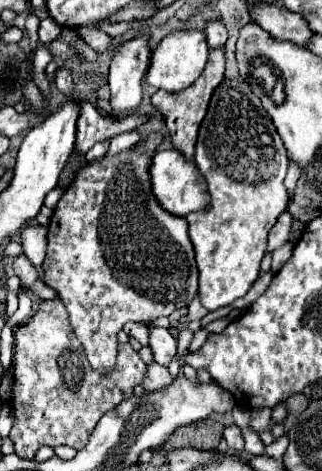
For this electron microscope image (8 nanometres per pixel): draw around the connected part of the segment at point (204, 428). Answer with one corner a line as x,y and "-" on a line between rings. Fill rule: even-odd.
202,419
194,421
190,425
178,427
168,441
164,443
166,449
180,449
180,447
194,447
202,451
214,451
218,449
218,443
222,439
224,425
214,419

